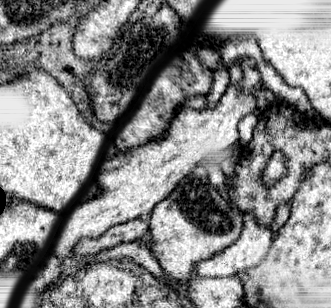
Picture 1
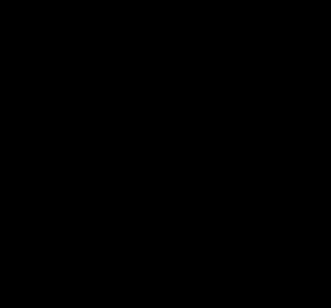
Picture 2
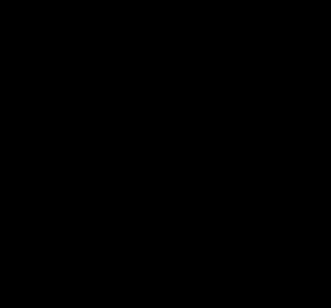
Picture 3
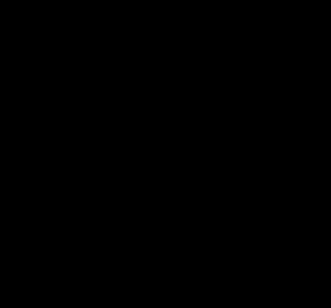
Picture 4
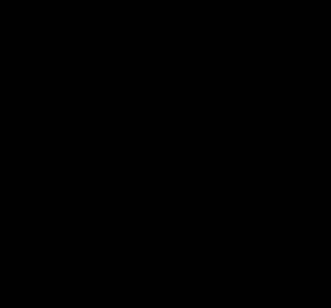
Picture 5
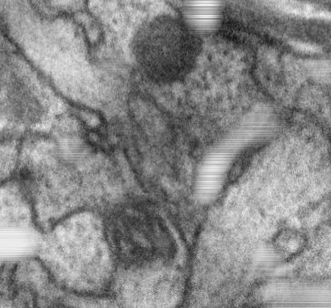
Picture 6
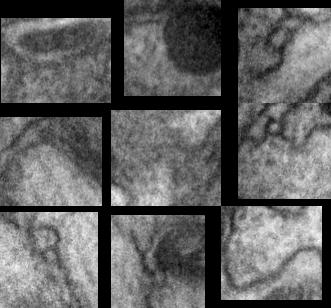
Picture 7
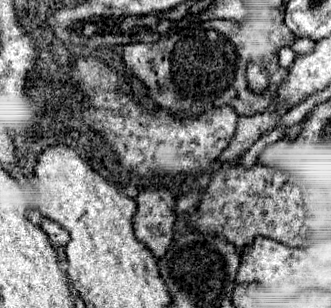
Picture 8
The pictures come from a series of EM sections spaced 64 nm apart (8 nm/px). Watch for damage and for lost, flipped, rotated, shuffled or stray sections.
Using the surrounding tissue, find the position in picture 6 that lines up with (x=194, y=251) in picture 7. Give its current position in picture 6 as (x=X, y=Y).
(x=137, y=244)

